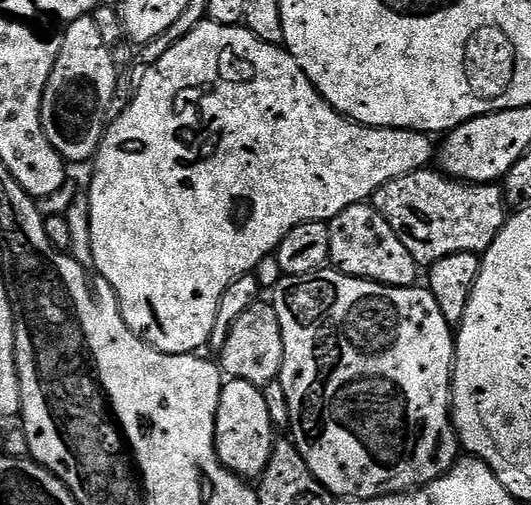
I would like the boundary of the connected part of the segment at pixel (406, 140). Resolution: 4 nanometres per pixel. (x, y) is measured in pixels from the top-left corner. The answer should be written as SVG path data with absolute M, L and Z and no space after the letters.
M208 20L200 22L196 28L187 36L183 36L183 40L179 40L167 52L163 52L163 56L159 56L159 60L151 67L144 71L145 75L140 75L139 81L136 83L133 98L129 102L129 106L123 112L123 116L112 119L108 123L107 129L101 139L101 145L97 148L95 161L93 166L93 179L89 182L89 191L87 197L89 199L89 227L91 228L91 252L93 253L93 266L98 274L101 274L107 280L107 284L111 284L111 288L117 297L117 303L121 309L123 320L127 324L127 328L131 328L133 334L138 334L148 346L153 346L159 352L164 354L191 354L200 351L206 343L208 343L213 325L215 324L215 316L219 308L219 300L223 296L223 292L227 292L227 288L237 278L243 277L245 274L251 274L256 271L259 260L270 257L276 251L277 245L283 240L283 236L287 236L287 232L291 232L291 228L295 228L304 222L332 222L335 216L339 216L339 212L343 212L347 208L364 203L366 200L372 199L374 192L379 188L383 188L383 184L387 184L391 180L395 180L404 174L410 174L416 170L426 169L430 165L429 162L435 158L435 142L430 135L416 130L387 130L380 126L362 126L360 122L354 122L340 114L338 110L333 109L333 106L325 101L325 98L314 86L311 80L307 80L307 76L299 68L297 61L292 58L288 50L281 46L272 46L266 42L260 42L251 31L246 30L244 25L238 24L235 26L224 26L218 22L210 22Z

